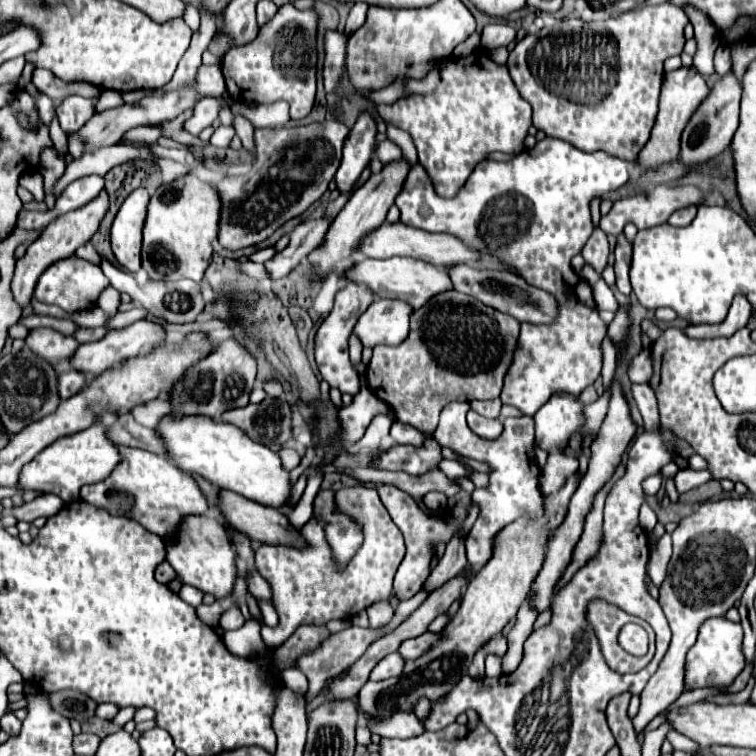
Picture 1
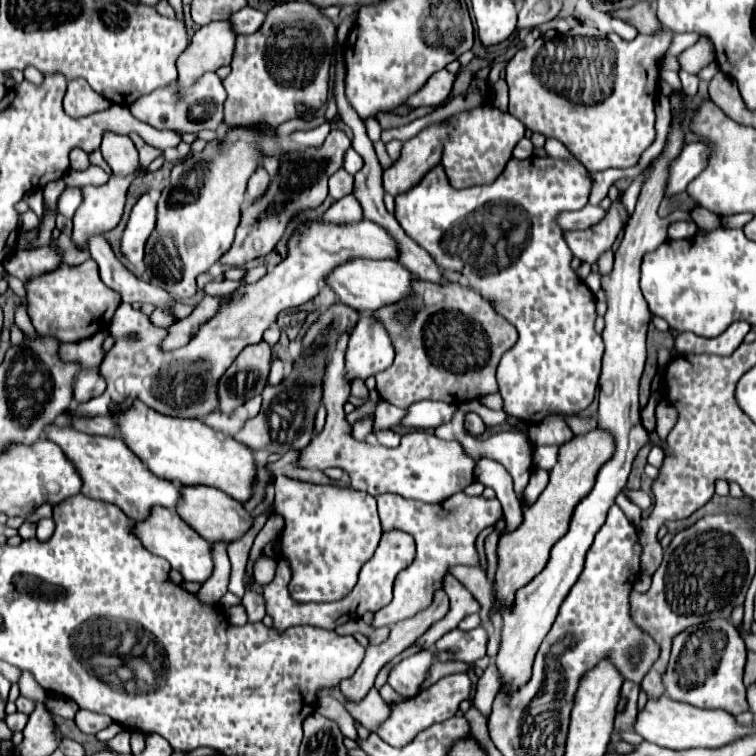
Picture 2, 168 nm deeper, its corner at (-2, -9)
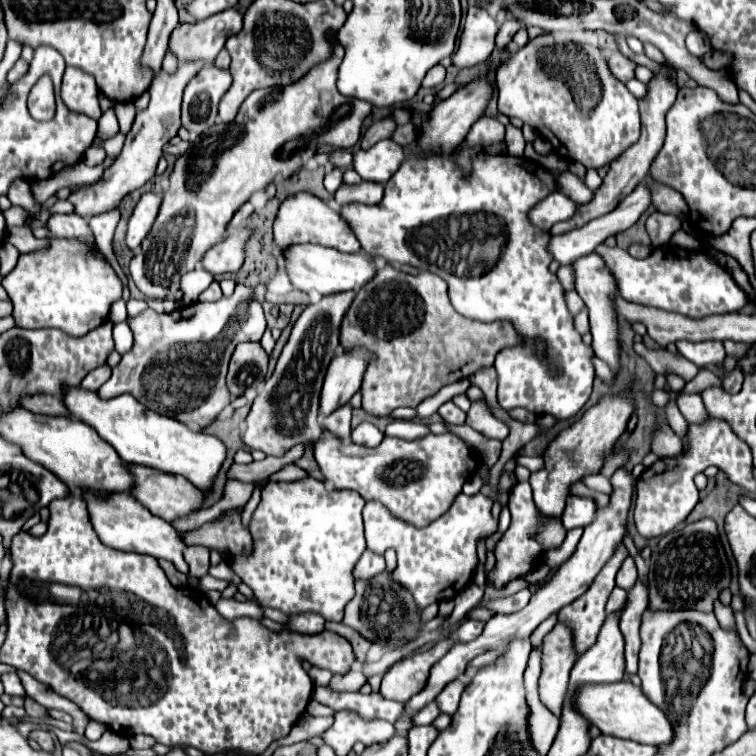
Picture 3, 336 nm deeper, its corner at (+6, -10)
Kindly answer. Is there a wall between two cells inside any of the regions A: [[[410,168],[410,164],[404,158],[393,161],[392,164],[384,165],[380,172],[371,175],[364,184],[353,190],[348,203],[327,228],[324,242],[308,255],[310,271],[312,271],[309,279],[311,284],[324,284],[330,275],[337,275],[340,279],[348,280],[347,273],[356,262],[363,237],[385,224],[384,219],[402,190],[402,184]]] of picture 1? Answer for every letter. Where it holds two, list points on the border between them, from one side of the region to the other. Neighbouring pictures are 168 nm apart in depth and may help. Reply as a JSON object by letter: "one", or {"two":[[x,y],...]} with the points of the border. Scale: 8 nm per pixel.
{"A":"one"}

